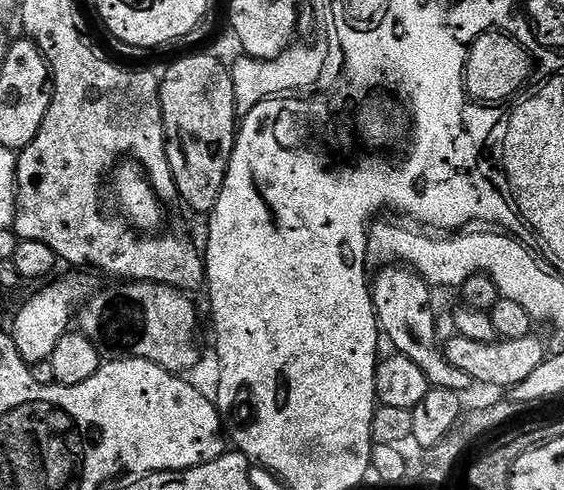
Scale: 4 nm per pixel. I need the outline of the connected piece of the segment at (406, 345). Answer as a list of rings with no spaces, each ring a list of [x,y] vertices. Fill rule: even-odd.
[[[396,265],[378,272],[374,276],[371,286],[376,317],[382,332],[386,336],[388,334],[395,345],[394,350],[411,361],[415,361],[423,370],[427,382],[432,388],[454,388],[455,383],[451,379],[455,375],[450,364],[442,356],[437,355],[437,357],[431,358],[429,354],[423,353],[437,341],[437,333],[433,327],[435,313],[430,305],[433,293],[429,284],[414,270]]]

